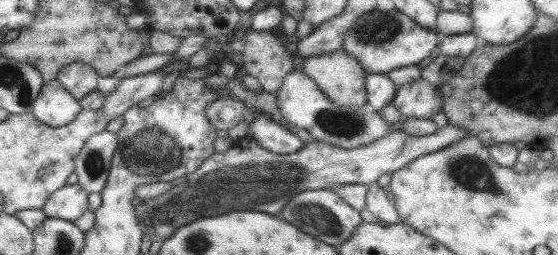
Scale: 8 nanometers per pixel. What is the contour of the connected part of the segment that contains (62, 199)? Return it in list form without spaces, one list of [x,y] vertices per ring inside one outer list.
[[[64,184],[50,193],[42,211],[46,218],[72,221],[87,209],[87,193],[78,184]]]

